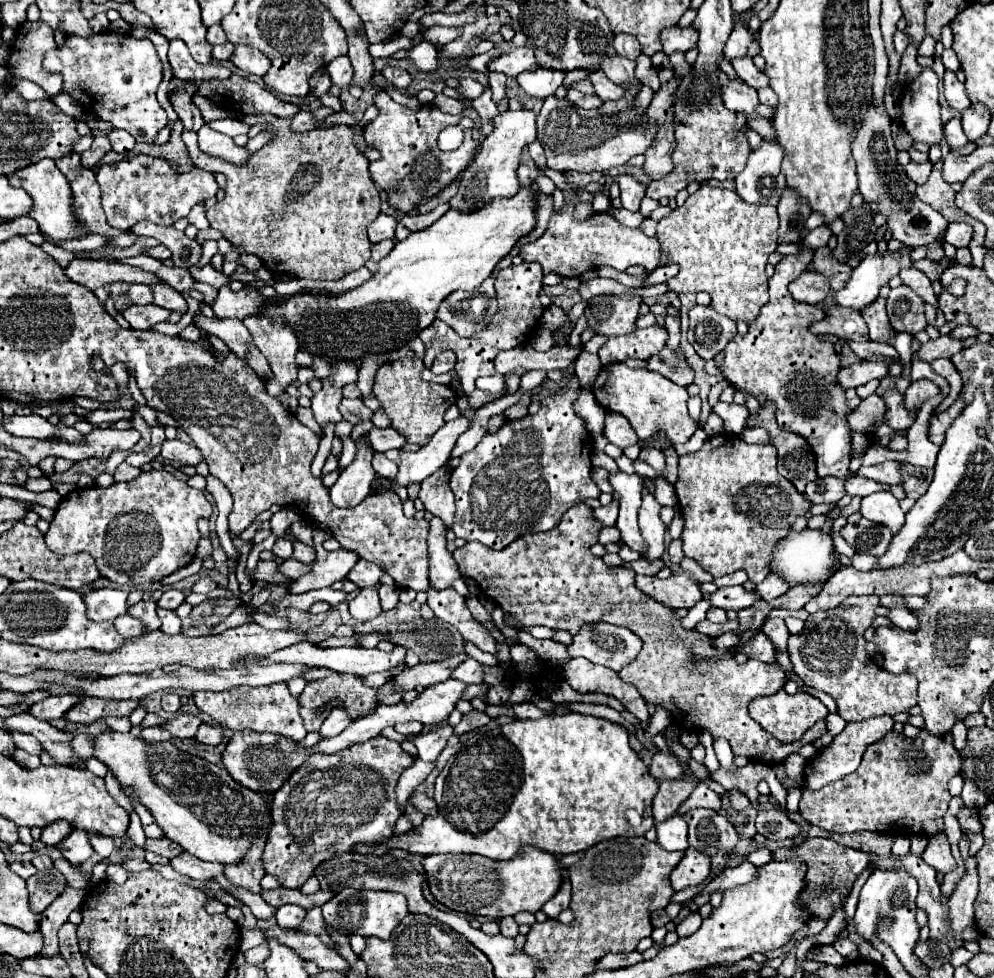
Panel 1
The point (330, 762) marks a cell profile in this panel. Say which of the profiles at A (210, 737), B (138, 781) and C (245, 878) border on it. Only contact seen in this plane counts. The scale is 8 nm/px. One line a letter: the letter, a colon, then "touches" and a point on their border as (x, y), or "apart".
A: apart
B: touches (270, 817)
C: touches (263, 853)

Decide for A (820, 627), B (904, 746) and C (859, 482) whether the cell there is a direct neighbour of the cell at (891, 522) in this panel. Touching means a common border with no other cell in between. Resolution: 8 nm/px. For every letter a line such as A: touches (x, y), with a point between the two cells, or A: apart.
A: apart
B: apart
C: touches (876, 492)

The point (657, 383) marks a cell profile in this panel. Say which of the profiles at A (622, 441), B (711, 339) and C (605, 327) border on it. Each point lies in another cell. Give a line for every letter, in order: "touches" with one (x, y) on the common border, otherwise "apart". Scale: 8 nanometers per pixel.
A: touches (627, 420)
B: apart
C: apart

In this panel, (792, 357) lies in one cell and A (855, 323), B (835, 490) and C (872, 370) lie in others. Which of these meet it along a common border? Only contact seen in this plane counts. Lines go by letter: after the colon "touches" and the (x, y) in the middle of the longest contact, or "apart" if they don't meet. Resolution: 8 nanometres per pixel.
A: touches (815, 321)
B: touches (831, 476)
C: touches (837, 382)

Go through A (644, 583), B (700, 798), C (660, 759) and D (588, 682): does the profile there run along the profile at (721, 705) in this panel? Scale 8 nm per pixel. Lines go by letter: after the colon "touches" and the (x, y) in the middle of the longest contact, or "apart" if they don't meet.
A: touches (648, 596)
B: apart
C: apart
D: touches (633, 686)

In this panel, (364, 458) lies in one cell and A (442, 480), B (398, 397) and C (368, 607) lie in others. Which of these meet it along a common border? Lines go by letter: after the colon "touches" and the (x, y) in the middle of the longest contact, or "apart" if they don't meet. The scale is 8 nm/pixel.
A: apart
B: apart
C: apart

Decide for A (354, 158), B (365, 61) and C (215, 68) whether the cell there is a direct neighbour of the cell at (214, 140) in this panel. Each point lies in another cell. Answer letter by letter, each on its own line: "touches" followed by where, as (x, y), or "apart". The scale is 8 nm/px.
A: touches (218, 156)
B: apart
C: apart

